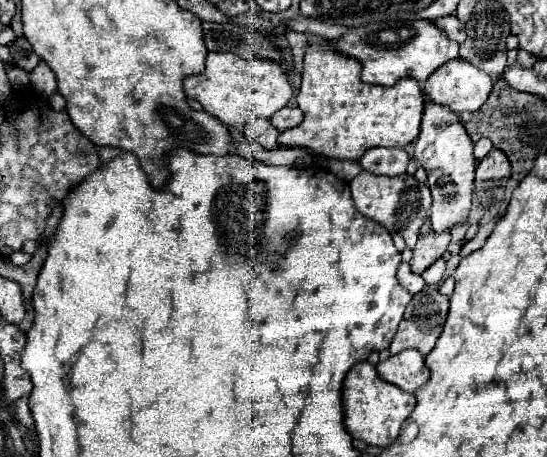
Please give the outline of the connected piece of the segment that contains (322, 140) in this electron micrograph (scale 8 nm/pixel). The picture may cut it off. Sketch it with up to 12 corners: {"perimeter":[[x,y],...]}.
{"perimeter":[[318,36],[278,142],[334,160],[416,140],[418,82],[364,84]]}

